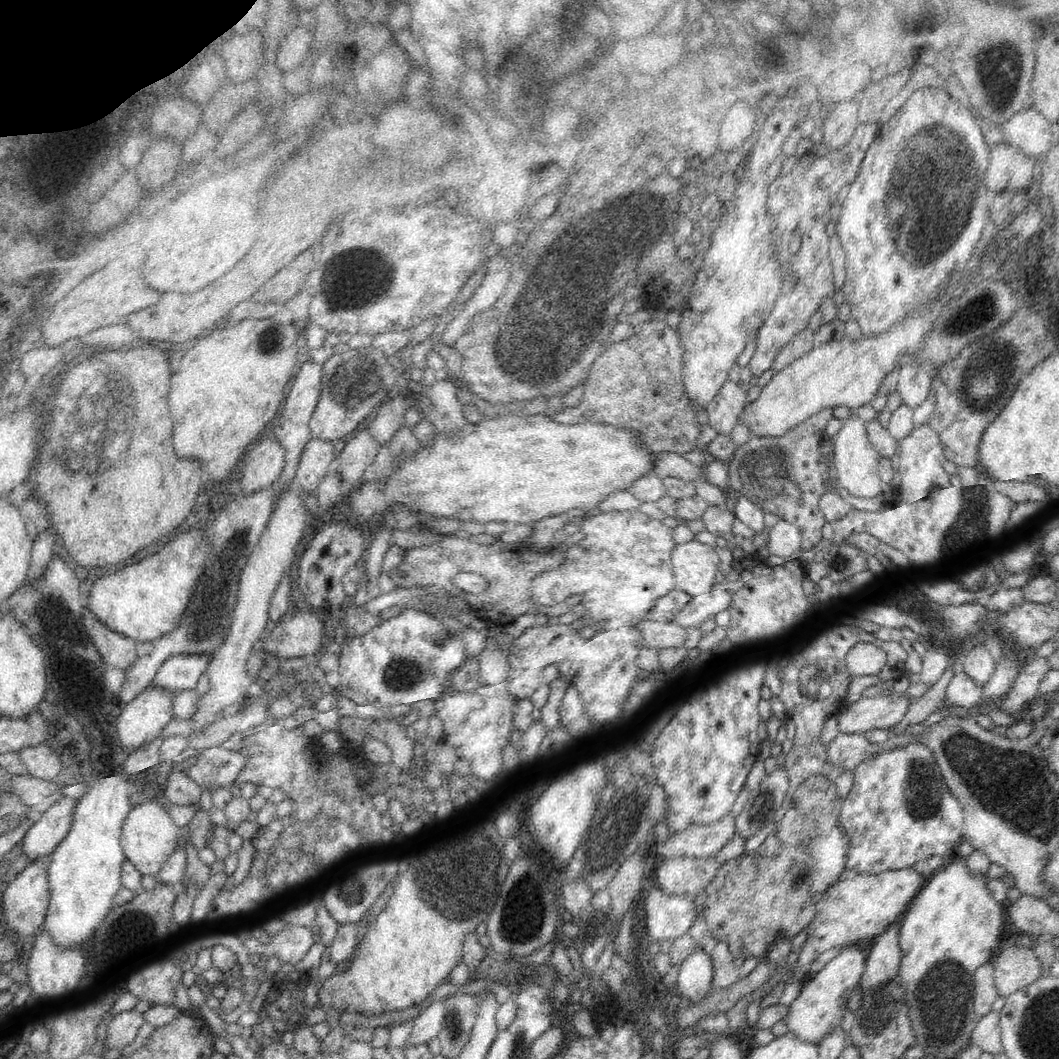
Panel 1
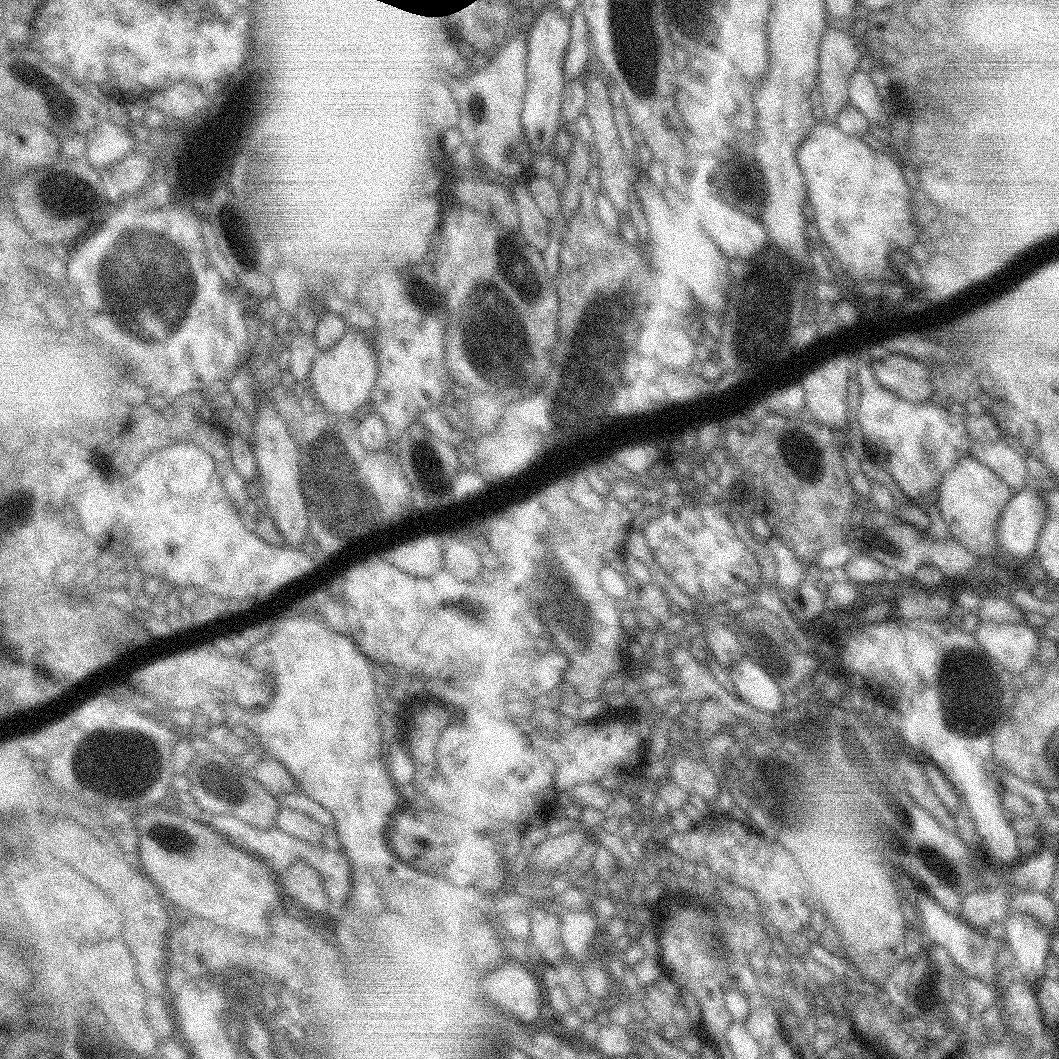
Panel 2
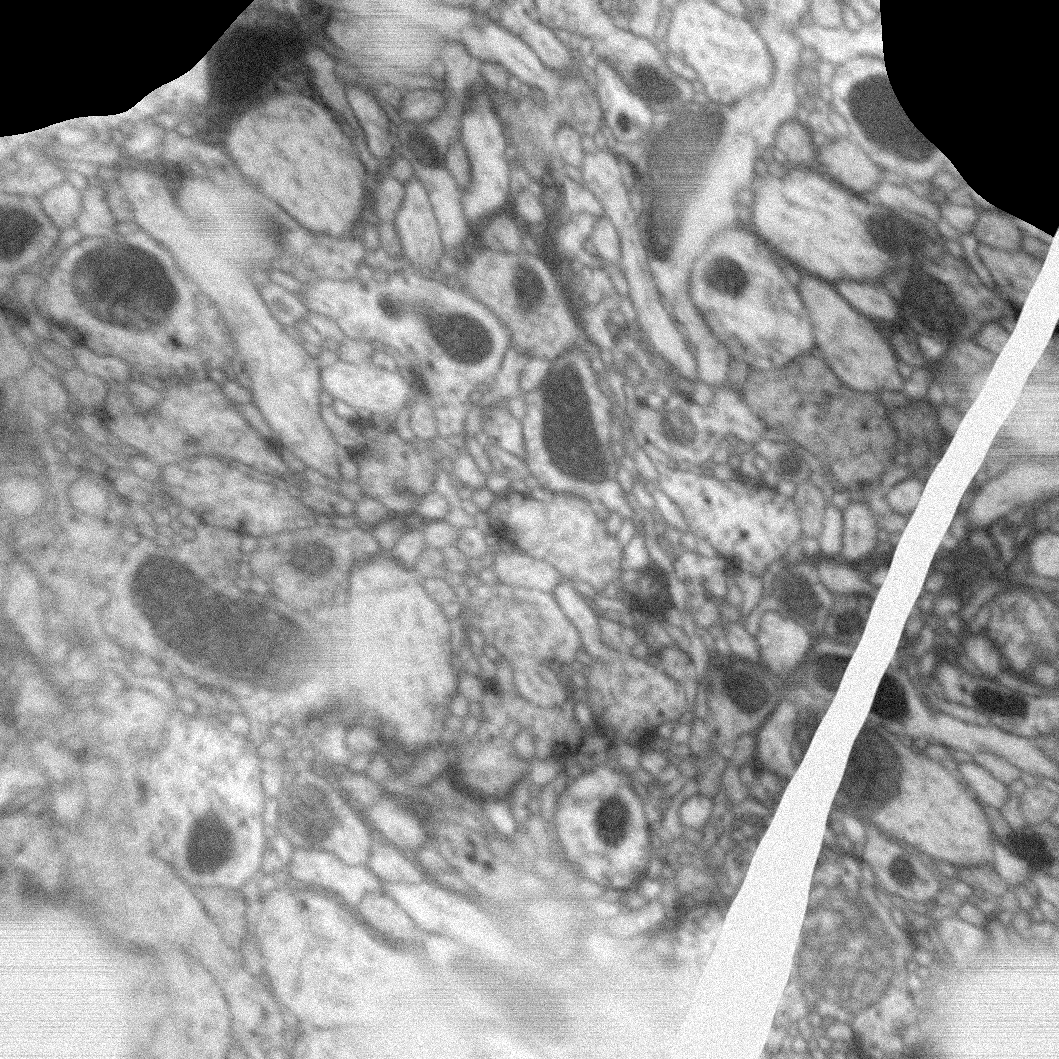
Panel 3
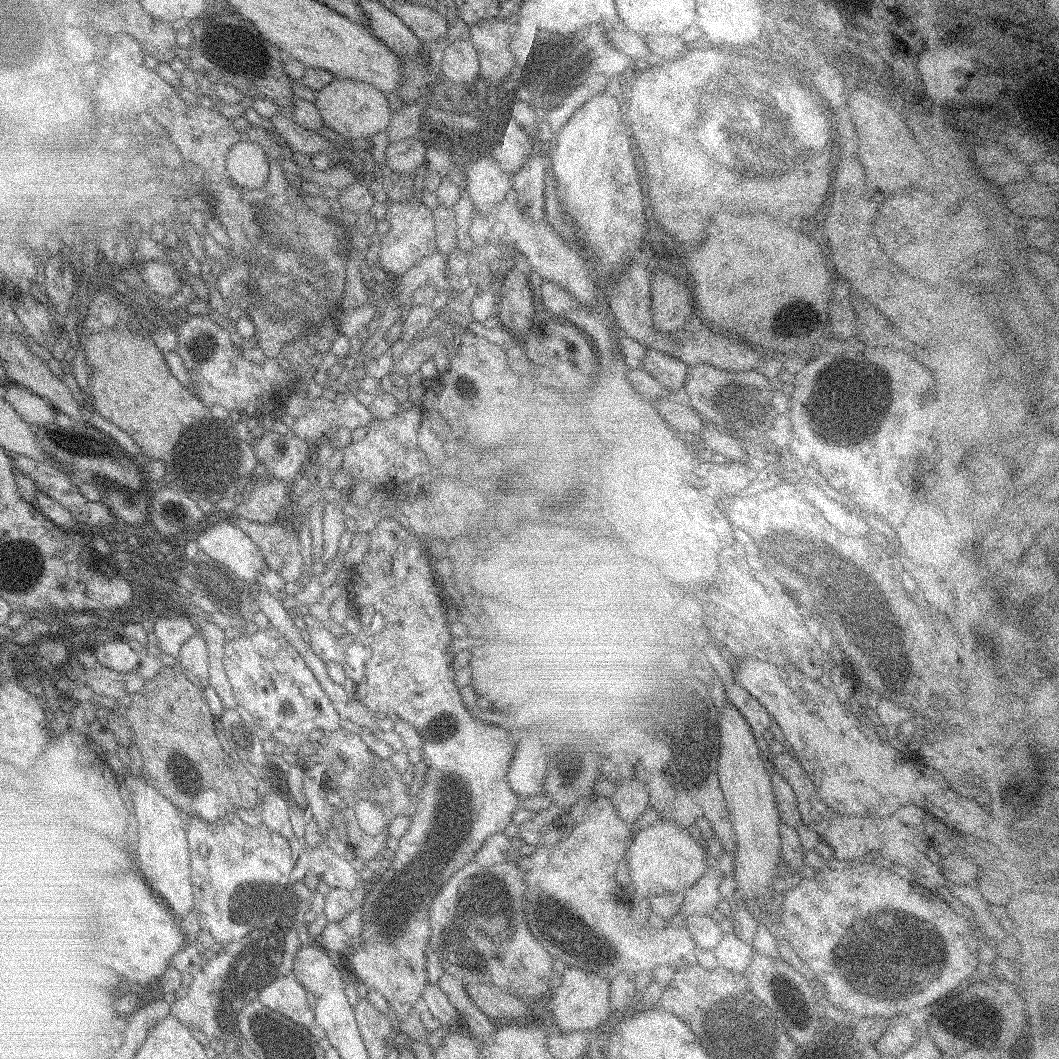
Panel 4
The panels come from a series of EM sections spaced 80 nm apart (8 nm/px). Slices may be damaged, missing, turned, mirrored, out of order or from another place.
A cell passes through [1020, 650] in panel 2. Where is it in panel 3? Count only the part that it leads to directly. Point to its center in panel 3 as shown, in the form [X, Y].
[1053, 557]

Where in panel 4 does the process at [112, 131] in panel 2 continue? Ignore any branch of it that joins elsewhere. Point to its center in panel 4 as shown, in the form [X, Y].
[923, 1056]

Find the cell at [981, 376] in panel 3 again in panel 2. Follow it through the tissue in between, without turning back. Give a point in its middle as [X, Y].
[969, 501]

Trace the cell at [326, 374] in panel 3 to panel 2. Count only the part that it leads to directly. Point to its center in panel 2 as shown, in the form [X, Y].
[346, 379]

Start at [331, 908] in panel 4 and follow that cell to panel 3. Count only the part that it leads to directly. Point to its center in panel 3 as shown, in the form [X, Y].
[606, 241]

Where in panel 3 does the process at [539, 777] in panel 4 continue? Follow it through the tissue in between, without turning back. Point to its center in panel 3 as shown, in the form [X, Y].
[503, 429]

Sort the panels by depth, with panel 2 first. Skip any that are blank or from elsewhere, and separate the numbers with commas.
2, 4, 1, 3

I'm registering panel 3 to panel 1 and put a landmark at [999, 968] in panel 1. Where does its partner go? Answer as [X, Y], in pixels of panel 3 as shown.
[857, 175]

